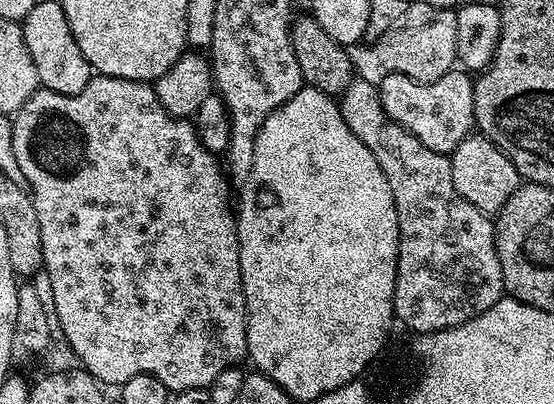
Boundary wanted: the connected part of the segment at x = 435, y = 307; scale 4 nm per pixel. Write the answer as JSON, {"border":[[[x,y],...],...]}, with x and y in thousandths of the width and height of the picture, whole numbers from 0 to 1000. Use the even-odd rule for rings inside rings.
{"border":[[[650,188],[637,191],[621,230],[612,235],[610,260],[617,297],[625,297],[625,317],[632,317],[632,327],[639,327],[639,337],[646,337],[646,347],[653,347],[668,376],[675,376],[675,396],[682,396],[682,416],[690,416],[697,455],[704,455],[704,475],[711,485],[722,577],[715,710],[708,745],[713,795],[720,804],[724,797],[738,807],[751,827],[774,827],[841,802],[841,792],[883,767],[897,743],[912,735],[892,550],[883,532],[856,515],[848,495],[827,485],[819,465],[814,389],[769,366],[755,337],[736,332],[733,317],[711,307],[711,297],[704,297],[690,267],[686,225],[677,200],[662,203]]]}

